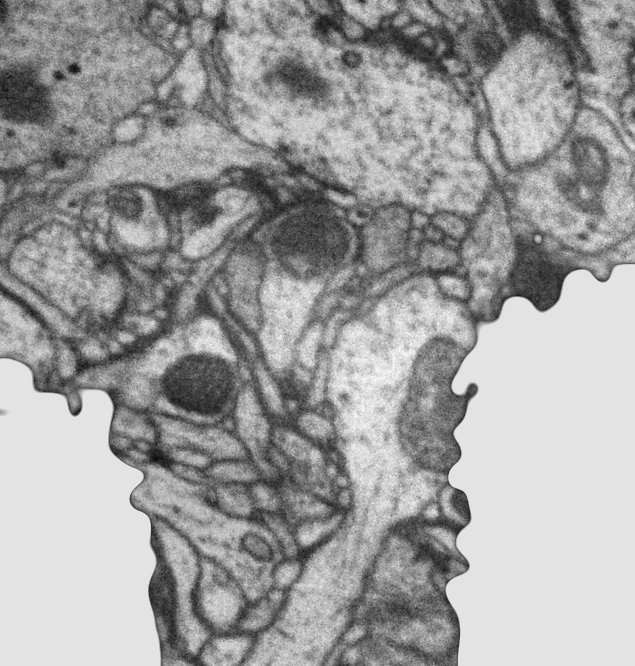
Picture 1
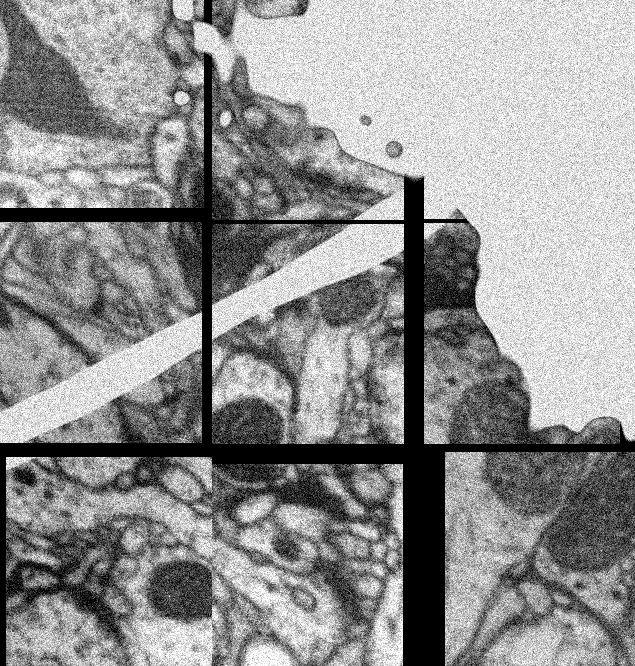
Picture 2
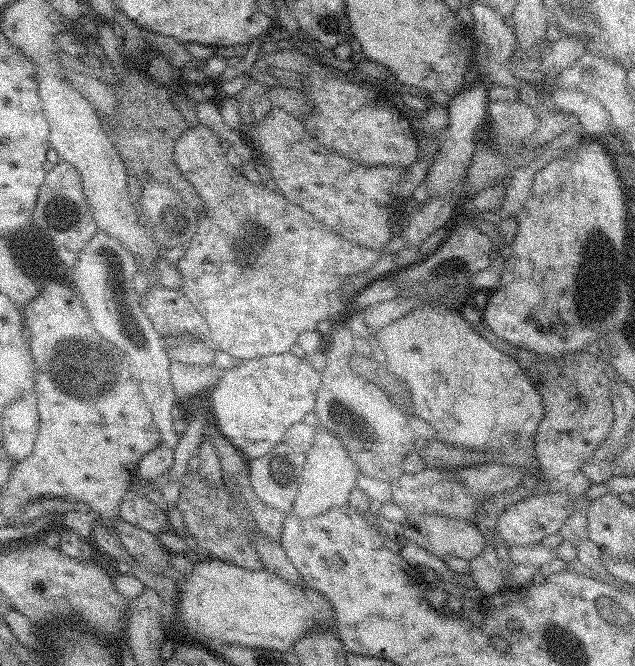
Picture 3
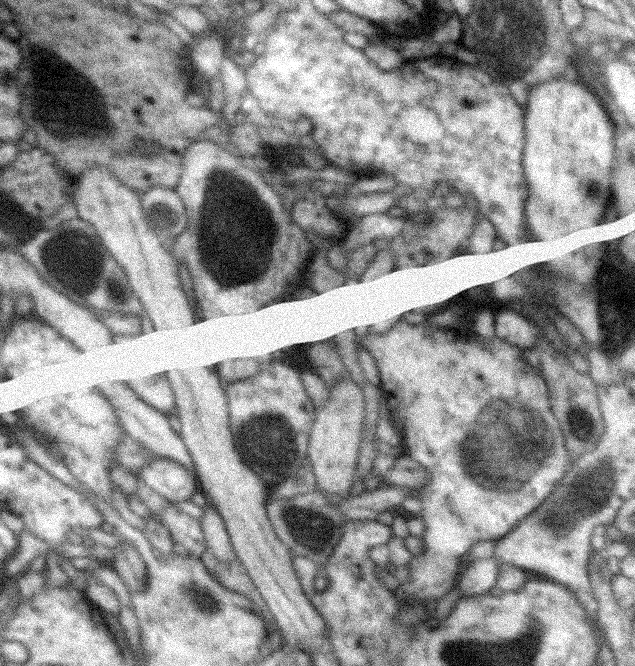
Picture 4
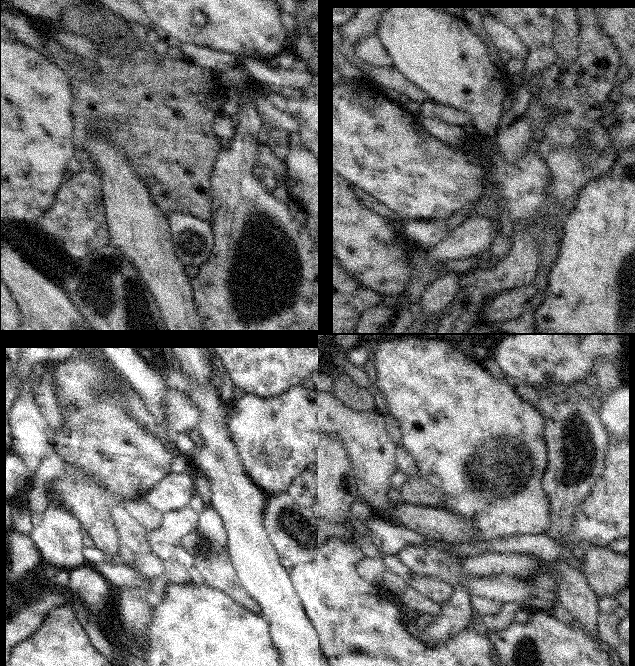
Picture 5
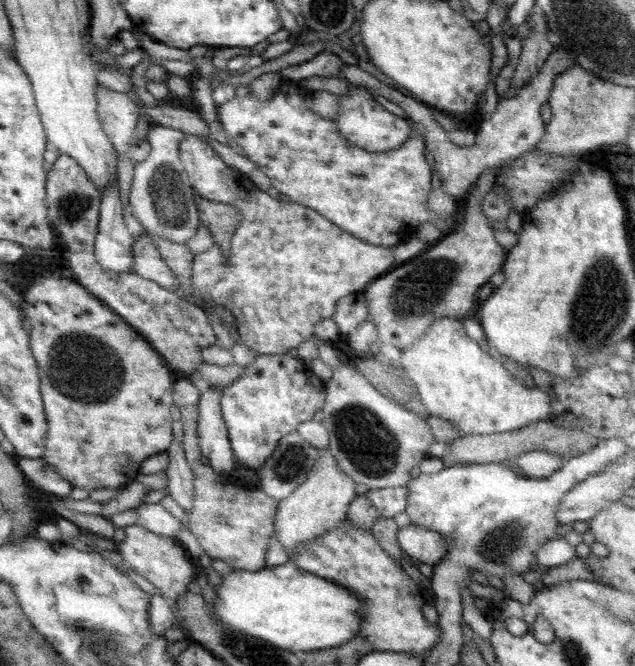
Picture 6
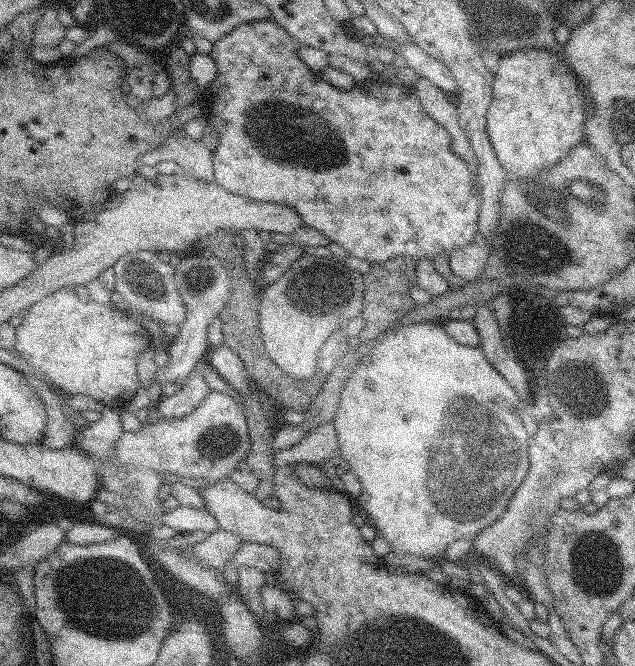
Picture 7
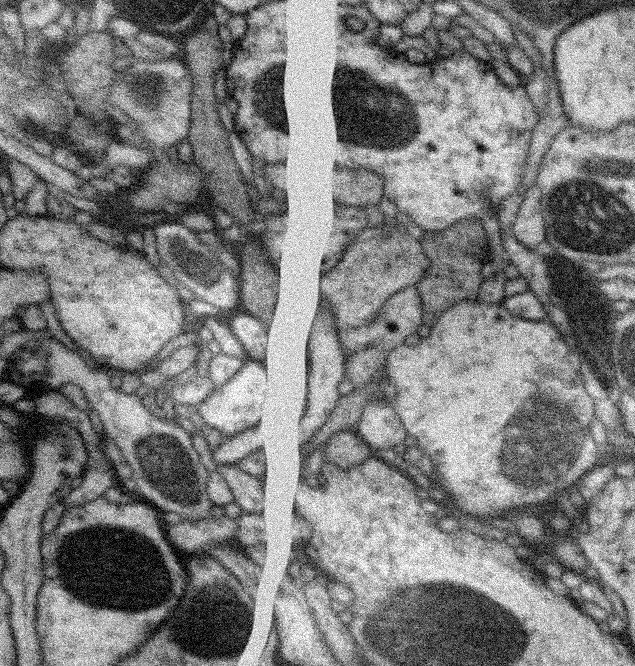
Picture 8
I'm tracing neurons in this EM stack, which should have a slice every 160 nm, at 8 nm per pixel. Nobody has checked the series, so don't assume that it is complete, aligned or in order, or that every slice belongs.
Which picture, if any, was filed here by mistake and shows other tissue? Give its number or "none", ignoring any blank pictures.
none

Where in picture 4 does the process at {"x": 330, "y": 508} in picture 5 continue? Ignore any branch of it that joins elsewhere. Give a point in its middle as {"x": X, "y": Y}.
{"x": 334, "y": 438}

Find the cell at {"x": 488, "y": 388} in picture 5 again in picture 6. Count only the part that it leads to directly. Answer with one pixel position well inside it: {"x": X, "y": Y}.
{"x": 456, "y": 380}

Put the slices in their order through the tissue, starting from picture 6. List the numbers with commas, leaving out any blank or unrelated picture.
6, 3, 5, 4, 2, 1, 7, 8

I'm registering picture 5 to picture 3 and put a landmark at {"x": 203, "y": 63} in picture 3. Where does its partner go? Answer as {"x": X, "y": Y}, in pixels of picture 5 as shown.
{"x": 235, "y": 81}

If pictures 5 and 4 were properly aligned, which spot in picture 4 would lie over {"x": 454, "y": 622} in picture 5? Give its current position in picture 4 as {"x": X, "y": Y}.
{"x": 467, "y": 588}

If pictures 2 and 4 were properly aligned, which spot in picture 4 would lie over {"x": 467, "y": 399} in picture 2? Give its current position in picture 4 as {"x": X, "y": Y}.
{"x": 479, "y": 407}

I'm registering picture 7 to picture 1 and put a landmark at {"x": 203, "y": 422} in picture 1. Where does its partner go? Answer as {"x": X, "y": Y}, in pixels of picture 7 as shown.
{"x": 221, "y": 484}

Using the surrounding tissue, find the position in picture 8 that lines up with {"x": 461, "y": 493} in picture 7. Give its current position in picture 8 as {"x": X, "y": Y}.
{"x": 523, "y": 468}

